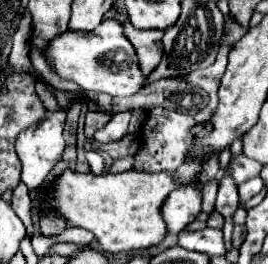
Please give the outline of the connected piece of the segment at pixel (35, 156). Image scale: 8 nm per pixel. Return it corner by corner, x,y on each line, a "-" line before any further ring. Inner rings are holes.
47,113
43,121
35,127
31,125
17,137
17,155
23,163
21,181
29,187
41,187
45,183
49,171
59,163
61,153
65,149
63,139
63,123
65,113

